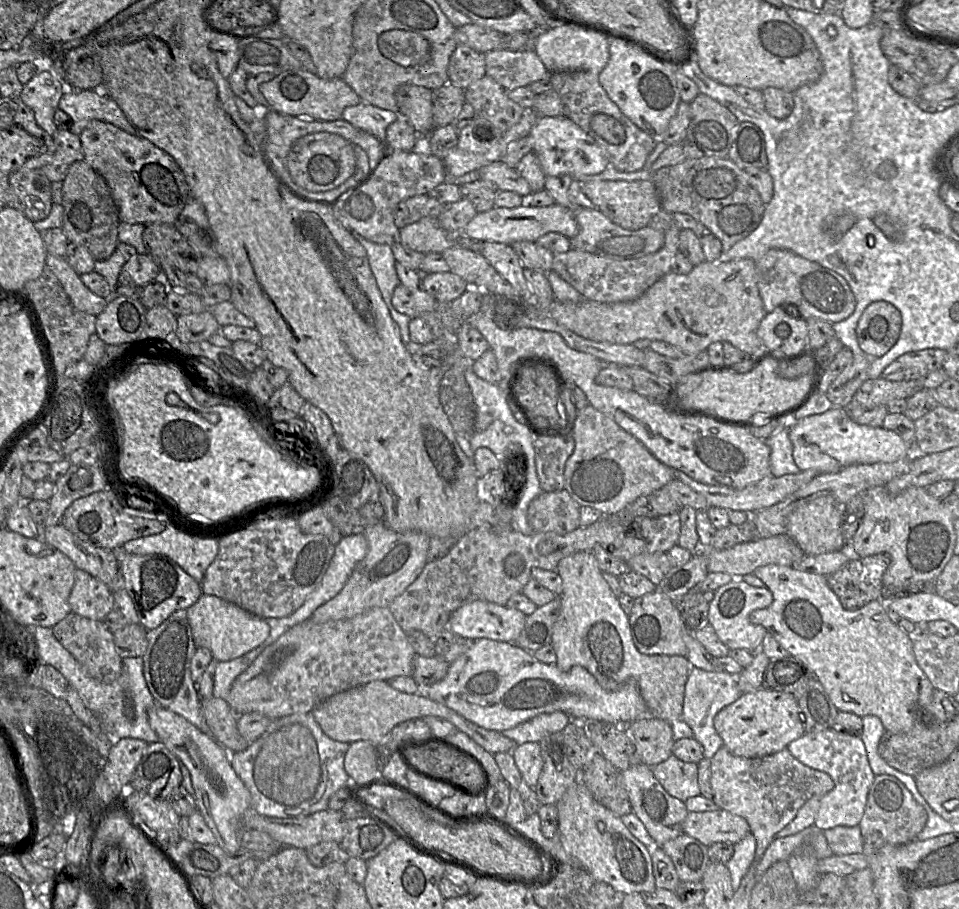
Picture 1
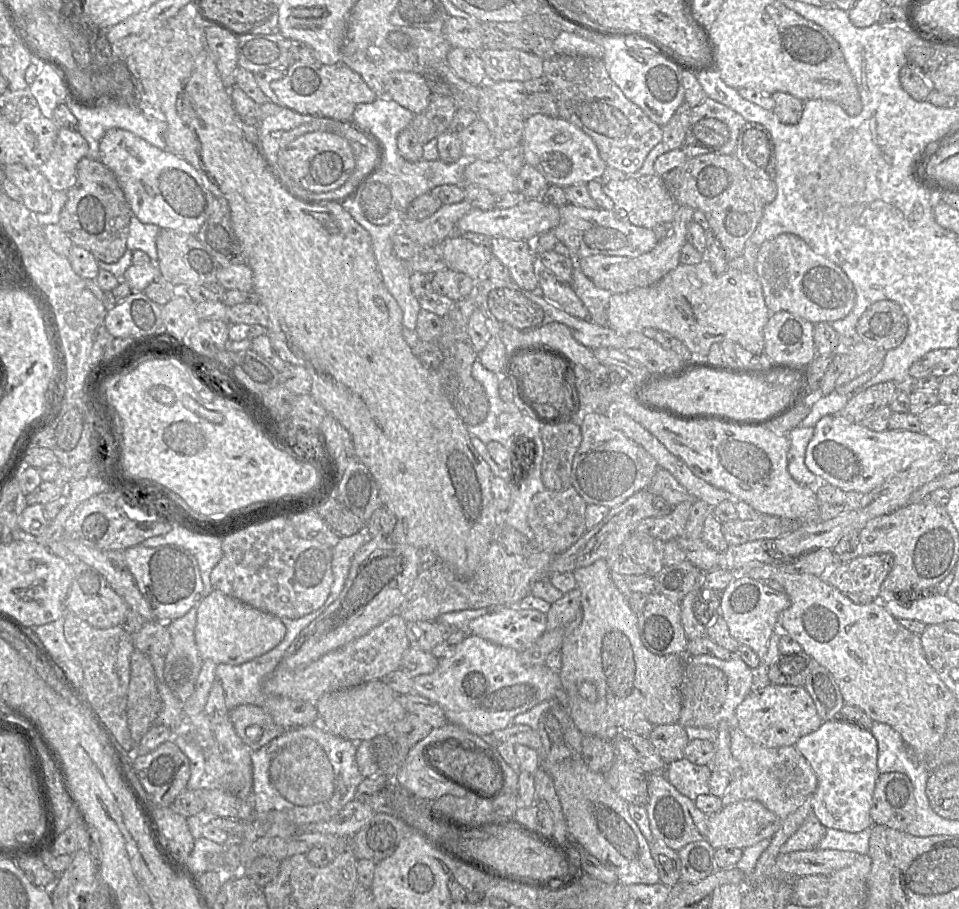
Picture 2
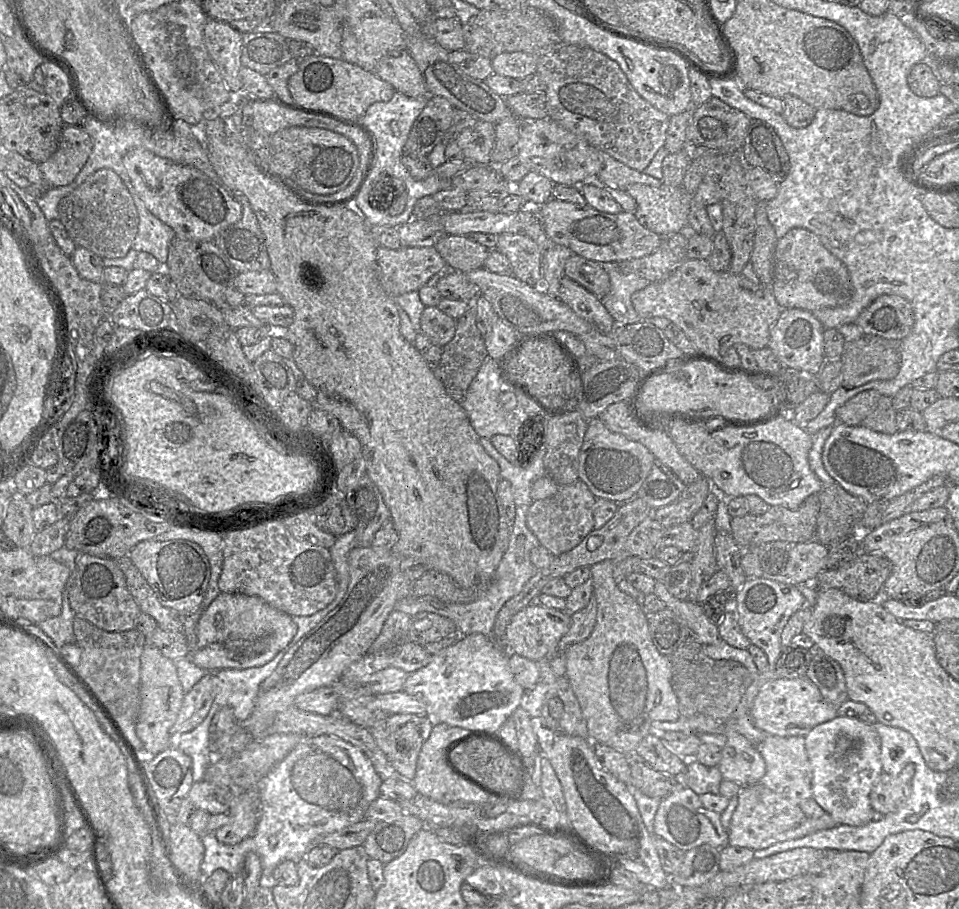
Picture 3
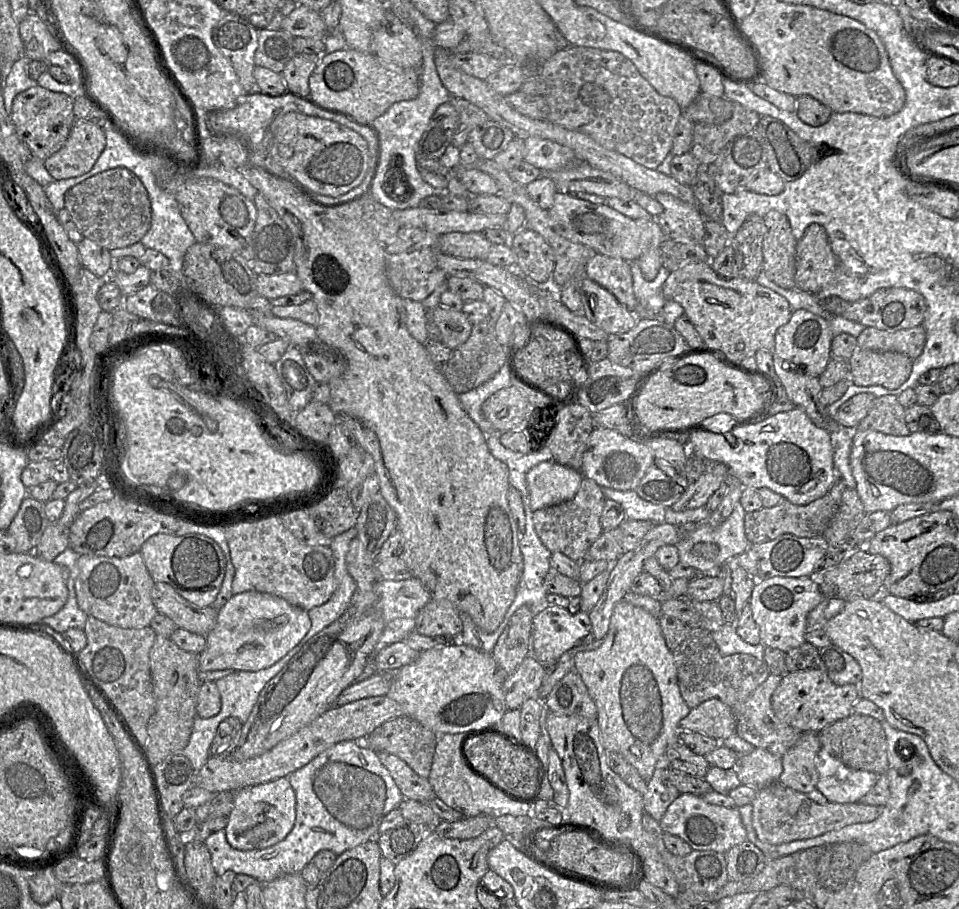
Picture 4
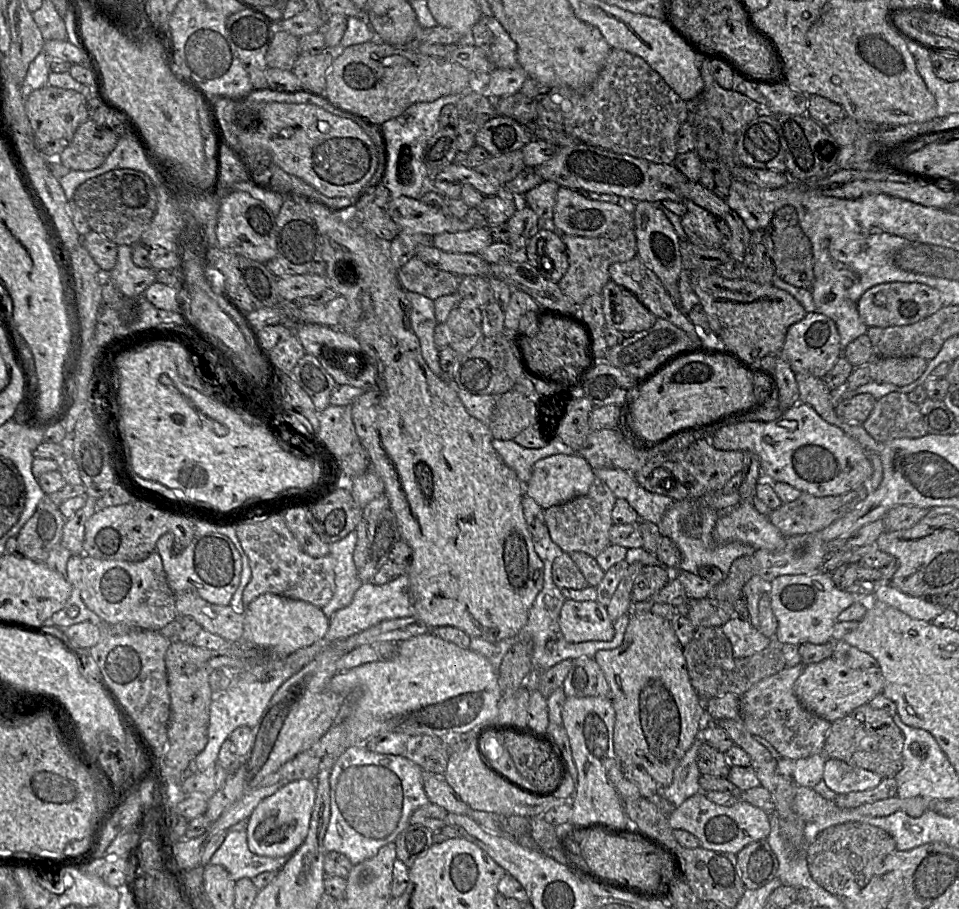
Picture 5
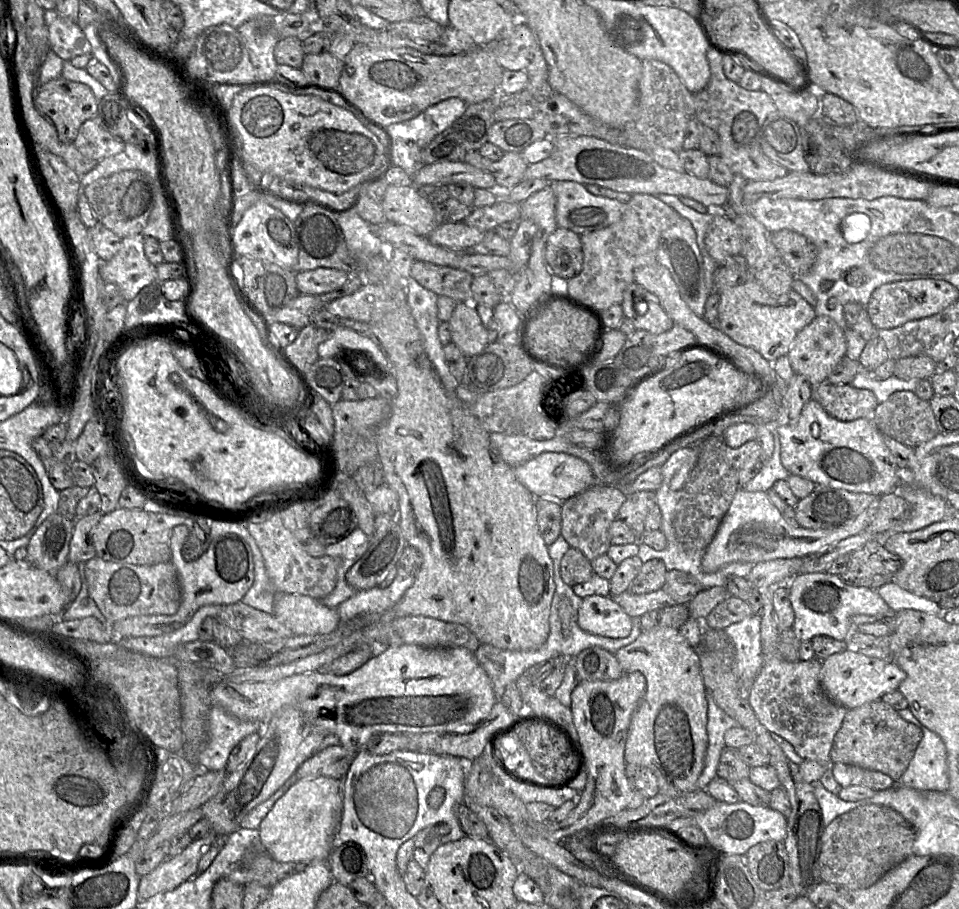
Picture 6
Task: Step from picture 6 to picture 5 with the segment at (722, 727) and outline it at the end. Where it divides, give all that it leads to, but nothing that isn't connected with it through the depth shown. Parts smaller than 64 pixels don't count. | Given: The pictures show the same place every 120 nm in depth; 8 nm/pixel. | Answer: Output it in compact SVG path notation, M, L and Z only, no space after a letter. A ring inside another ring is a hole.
M697 740L692 745L675 768L671 784L666 787L658 785L657 796L678 807L689 797L701 792L699 778L702 774L697 765L697 755L702 744L702 741Z

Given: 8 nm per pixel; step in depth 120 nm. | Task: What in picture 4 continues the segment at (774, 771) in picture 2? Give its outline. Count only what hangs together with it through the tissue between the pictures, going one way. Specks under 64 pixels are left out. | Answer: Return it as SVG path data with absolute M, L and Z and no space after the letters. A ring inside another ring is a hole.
M802 732L798 741L781 757L783 771L778 783L803 794L816 788L815 758L821 745L818 733Z

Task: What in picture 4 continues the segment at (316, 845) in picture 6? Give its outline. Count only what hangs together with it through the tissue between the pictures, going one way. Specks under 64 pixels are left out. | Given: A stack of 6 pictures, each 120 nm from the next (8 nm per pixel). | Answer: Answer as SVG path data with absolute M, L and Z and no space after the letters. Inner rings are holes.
M284 776L238 790L224 831L229 844L237 850L264 849L275 845L289 834L295 817L295 792L287 776Z

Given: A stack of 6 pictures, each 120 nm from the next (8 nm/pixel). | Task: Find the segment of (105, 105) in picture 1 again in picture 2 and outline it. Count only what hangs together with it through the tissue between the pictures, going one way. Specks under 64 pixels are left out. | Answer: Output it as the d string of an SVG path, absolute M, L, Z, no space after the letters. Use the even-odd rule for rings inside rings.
M68 102L68 107L78 121L78 132L87 141L89 148L86 157L92 160L99 160L100 140L111 128L119 128L132 132L136 136L144 139L148 143L160 149L167 150L165 142L166 122L160 113L155 113L154 109L142 109L139 106L108 105L105 107L87 109Z

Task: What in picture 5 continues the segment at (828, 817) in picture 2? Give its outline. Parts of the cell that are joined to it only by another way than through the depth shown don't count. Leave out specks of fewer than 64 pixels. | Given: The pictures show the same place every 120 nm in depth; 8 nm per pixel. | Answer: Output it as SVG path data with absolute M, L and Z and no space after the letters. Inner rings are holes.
M838 759L825 761L822 778L826 785L838 795L874 789L882 779L878 774L848 765Z

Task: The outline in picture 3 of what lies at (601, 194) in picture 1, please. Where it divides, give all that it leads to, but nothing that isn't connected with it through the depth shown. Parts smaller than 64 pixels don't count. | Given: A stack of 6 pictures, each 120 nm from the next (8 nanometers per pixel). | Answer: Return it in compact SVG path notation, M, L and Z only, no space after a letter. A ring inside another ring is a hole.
M633 184L625 191L635 199L637 208L634 215L645 228L658 235L685 233L688 226L691 196L682 187L672 187L663 184L657 188L648 185Z

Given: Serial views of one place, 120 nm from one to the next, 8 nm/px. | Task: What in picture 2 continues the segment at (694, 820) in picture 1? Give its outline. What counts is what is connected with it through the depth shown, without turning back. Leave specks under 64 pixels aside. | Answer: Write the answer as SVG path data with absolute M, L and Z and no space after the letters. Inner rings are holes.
M741 800L724 806L708 815L705 840L716 850L732 846L740 849L753 846L763 839L770 839L780 827L779 818L756 800Z

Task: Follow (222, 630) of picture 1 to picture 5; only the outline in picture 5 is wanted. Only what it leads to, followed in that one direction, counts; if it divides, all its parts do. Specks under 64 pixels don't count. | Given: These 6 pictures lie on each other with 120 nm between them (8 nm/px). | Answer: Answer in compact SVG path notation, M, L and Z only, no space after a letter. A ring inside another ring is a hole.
M273 593L258 596L245 607L242 641L252 643L272 658L286 659L298 649L322 641L330 620L320 607Z

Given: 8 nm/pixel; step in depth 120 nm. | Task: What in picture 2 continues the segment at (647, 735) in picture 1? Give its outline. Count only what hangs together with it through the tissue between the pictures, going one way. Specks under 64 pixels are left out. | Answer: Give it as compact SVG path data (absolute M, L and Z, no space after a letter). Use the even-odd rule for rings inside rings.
M679 724L654 726L648 740L666 764L684 758L684 751L690 739Z

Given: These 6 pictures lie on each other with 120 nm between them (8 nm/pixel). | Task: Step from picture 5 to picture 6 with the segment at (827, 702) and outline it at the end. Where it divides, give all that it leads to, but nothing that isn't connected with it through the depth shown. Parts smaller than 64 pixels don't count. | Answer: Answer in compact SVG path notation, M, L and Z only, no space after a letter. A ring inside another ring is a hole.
M850 647L824 659L820 671L823 692L831 701L848 710L879 700L897 690L905 677L906 673L894 661L871 658Z

